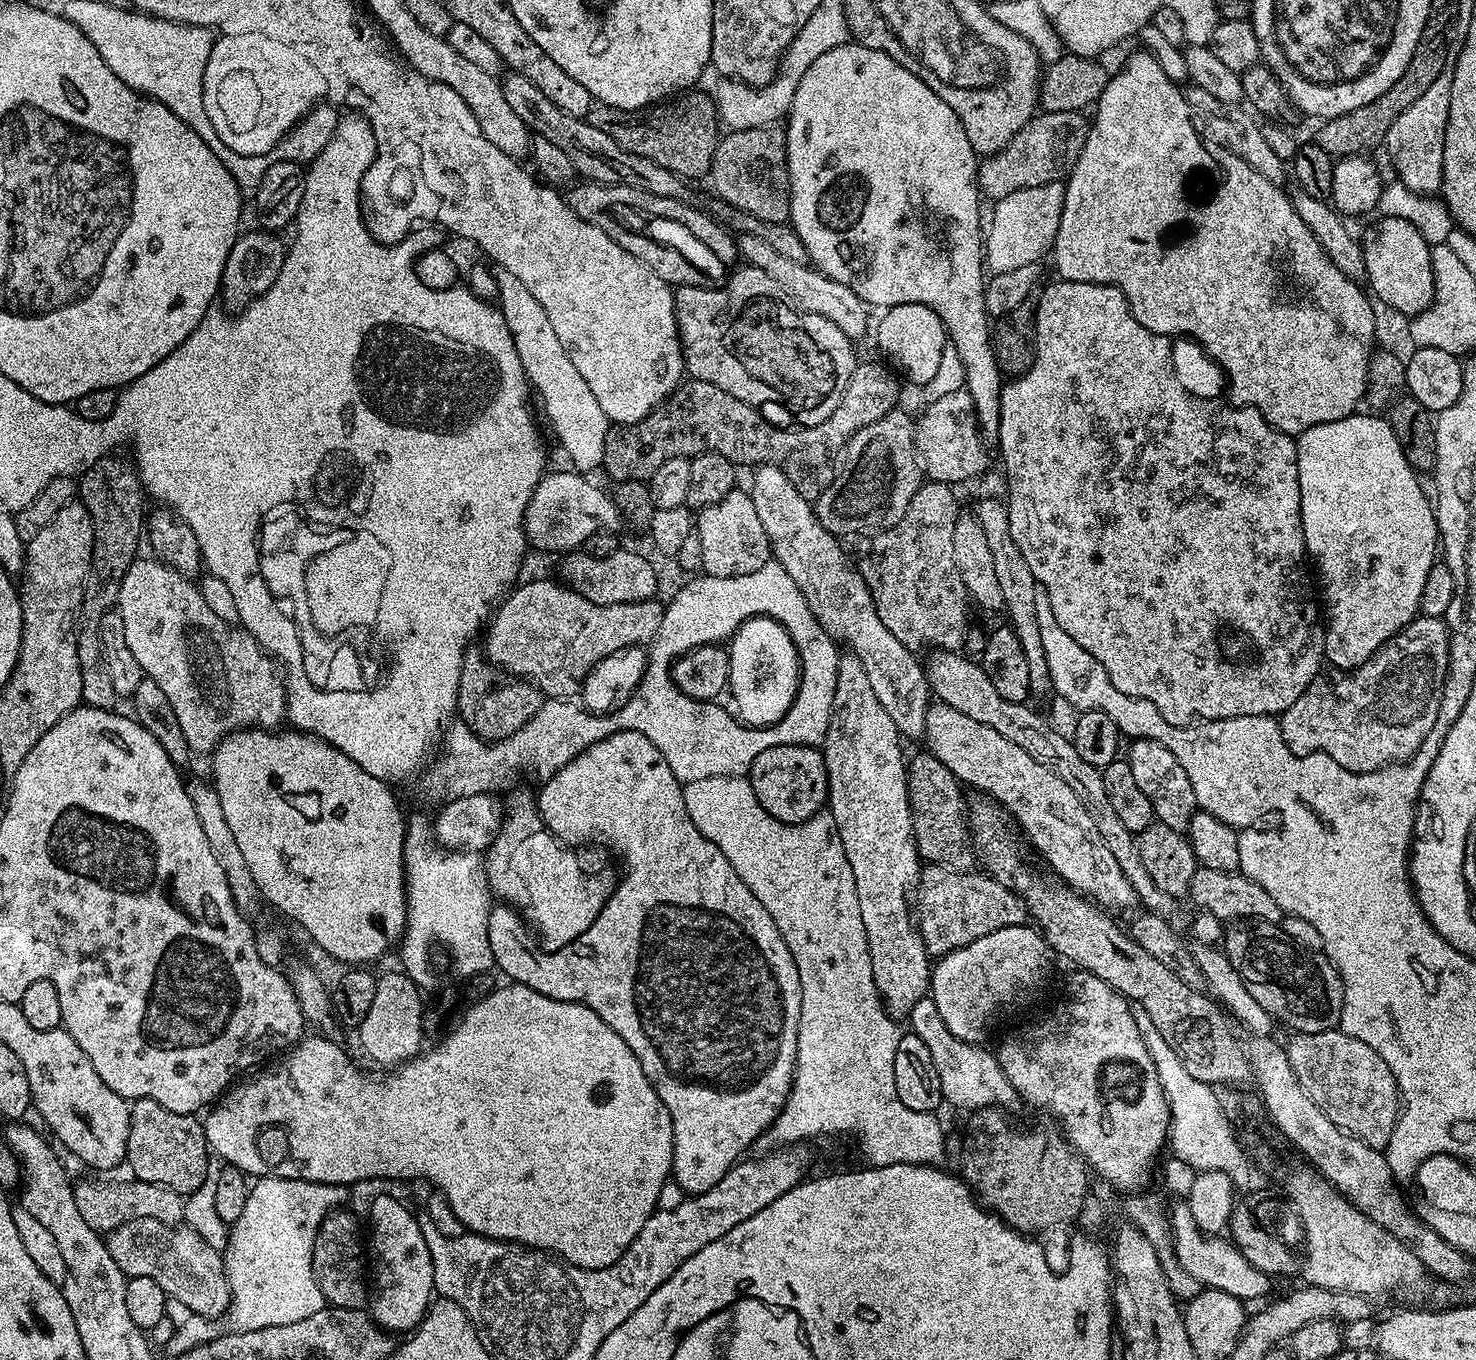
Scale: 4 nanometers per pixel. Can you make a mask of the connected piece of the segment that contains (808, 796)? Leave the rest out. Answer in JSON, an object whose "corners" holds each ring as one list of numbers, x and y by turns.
{"corners":[[774,745,764,749,756,758,750,769,752,789,759,802,772,816,781,818,785,823,799,823,821,811,828,799,828,771,824,753,819,747,806,745]]}

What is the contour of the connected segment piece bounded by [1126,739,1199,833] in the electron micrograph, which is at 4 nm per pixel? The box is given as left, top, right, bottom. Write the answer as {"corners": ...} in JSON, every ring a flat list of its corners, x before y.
{"corners":[[1140,739,1132,740,1129,745,1128,753,1126,753,1127,762,1135,780,1138,781,1142,794,1150,800,1153,817,1175,832,1185,833,1193,814,1199,807,1193,784,1190,782,1186,770,1183,769,1174,754,1160,742,1154,742,1152,739]]}

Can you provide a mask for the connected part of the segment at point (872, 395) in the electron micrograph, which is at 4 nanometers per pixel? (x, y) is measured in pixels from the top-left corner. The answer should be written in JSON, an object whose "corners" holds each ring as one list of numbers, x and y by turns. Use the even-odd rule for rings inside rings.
{"corners":[[860,362,842,394,842,402,838,402,834,414,830,414,826,422,779,428,747,399,734,398,734,394,726,394,726,390,705,380,688,378,646,418,633,424,621,424,609,431,602,468,616,482,647,482,658,466,670,458,691,458,701,456,703,452,718,452,740,466,774,465,790,478,790,482,794,482,802,498,815,502,834,482,850,438,854,438,862,426,893,411,899,396,900,384,886,365]]}

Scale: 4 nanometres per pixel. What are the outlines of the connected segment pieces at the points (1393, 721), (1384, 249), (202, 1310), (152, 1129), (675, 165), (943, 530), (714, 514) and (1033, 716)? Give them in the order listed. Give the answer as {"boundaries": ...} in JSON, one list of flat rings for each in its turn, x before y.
{"boundaries":[[[1417,615,1397,636,1381,644,1380,649,1372,653,1365,664,1359,664,1351,671,1332,674,1336,676,1317,676,1312,685,1300,695,1298,702,1280,713,1278,734,1297,756,1324,752,1334,758,1340,768,1351,772,1376,772,1393,762,1402,762,1416,752,1430,732,1430,726,1434,726,1440,705,1436,664,1443,665,1447,653,1448,628,1443,619]],[[1384,216,1362,235,1367,285,1373,297,1409,316,1423,312,1433,298,1431,247,1405,219]],[[154,1218,127,1220,107,1233,106,1243,114,1262,124,1271,125,1277,154,1278,162,1286,165,1296,185,1304,189,1313,200,1318,216,1318,230,1303,230,1289,224,1257,209,1246,193,1228,163,1224]],[[138,1100,130,1108,130,1134,128,1135,127,1167,132,1167,131,1175,142,1182,158,1182,158,1186,170,1186,170,1190,179,1192,187,1198,191,1192,198,1190,209,1179,208,1156,210,1149,204,1133,204,1125,195,1115,174,1114,153,1100]],[[689,91,687,94,680,94,674,98,672,110,660,110,660,122,656,128,638,128,638,130,624,130,624,136,614,138,610,134,613,144,621,153,629,152,632,156,641,156,644,160,650,160,670,172,678,172,682,176,704,176,707,177,712,170,710,154,714,154,716,145,714,143,714,122,718,119,715,99,704,92]],[[921,483,914,498,910,498,910,506,900,521,871,537,873,540,868,548,868,557,864,564,862,560,860,568,864,580,872,589,884,625,913,650,920,650,926,643,936,644,932,646,956,646,964,632,964,623,968,620,970,597,962,582,962,574,958,574,958,562,954,560,954,522,962,508,956,505,956,496,952,492,955,491,950,484]],[[734,490,726,494,713,504,707,504,705,508,699,509,694,520,694,536,700,539,700,564,705,573,718,578,730,578,742,574,752,574,754,570,762,570,772,559,772,543,768,541,766,526,762,524,762,518,758,518,758,510,754,510,754,502,747,491]],[[936,650,929,660,926,660,926,675,931,688,931,695,937,701,949,704,954,710,966,714,966,718,974,718,974,722,982,722,982,726,990,726,990,730,998,730,1002,738,1018,738,1026,740,1030,728,1038,728,1045,720,1041,713,1028,708,1027,703,1008,702,998,694,991,684,990,678,984,673,983,667,964,656,959,656,956,650]]]}

